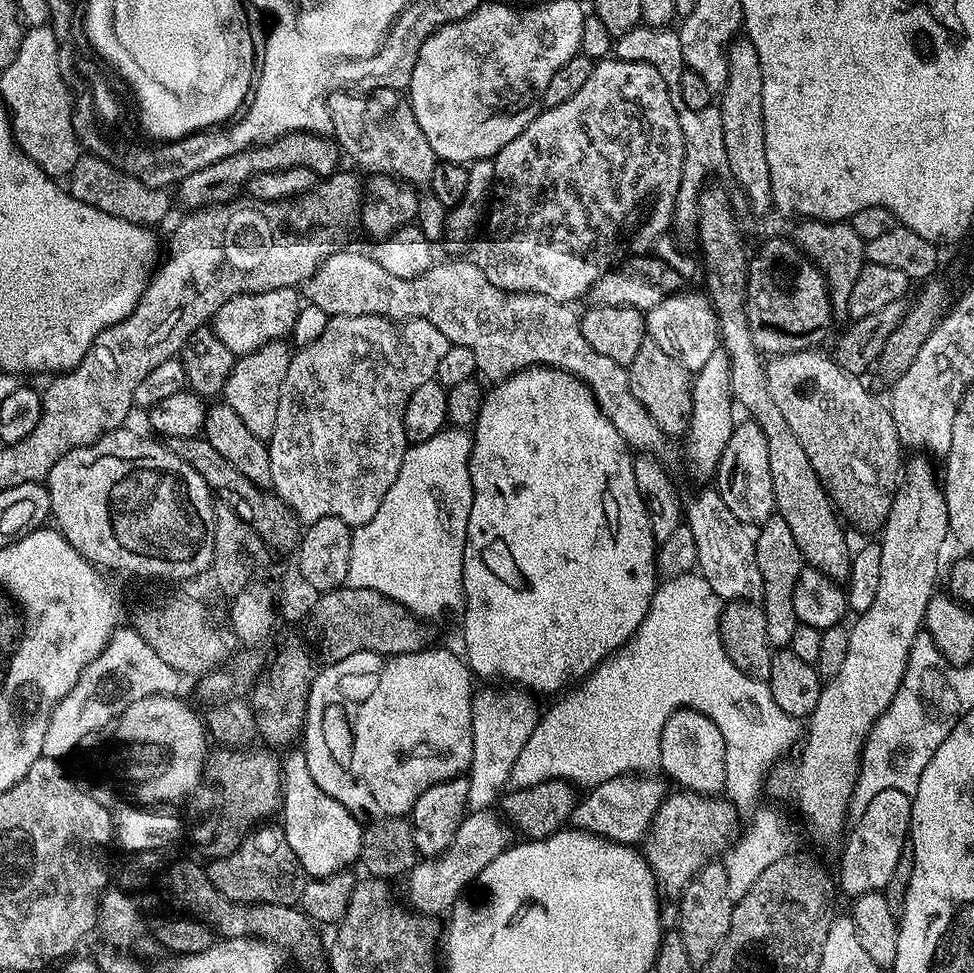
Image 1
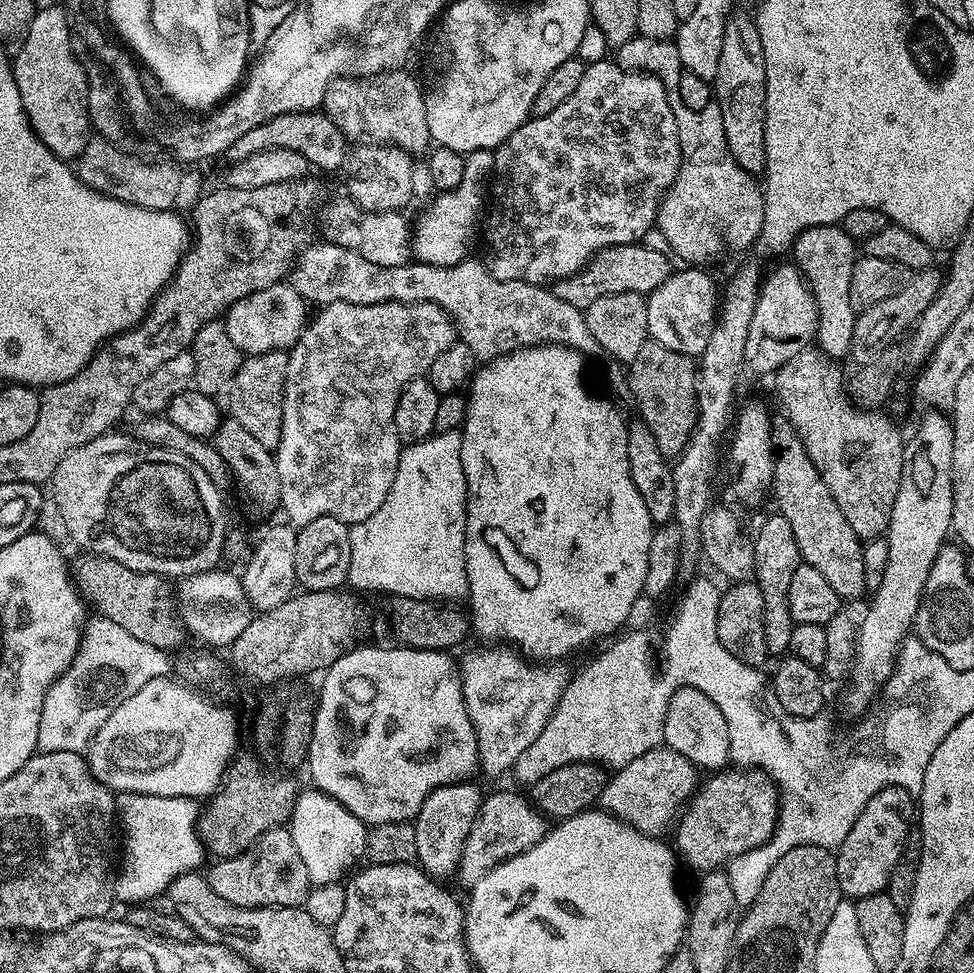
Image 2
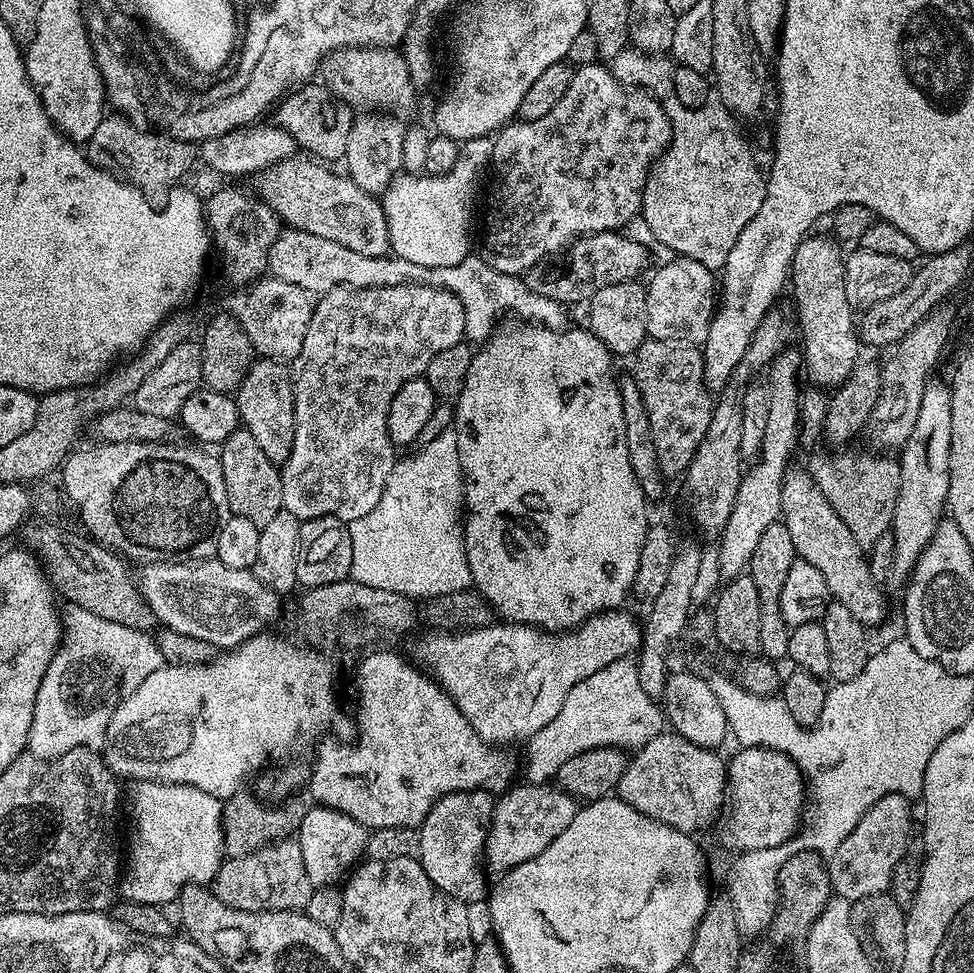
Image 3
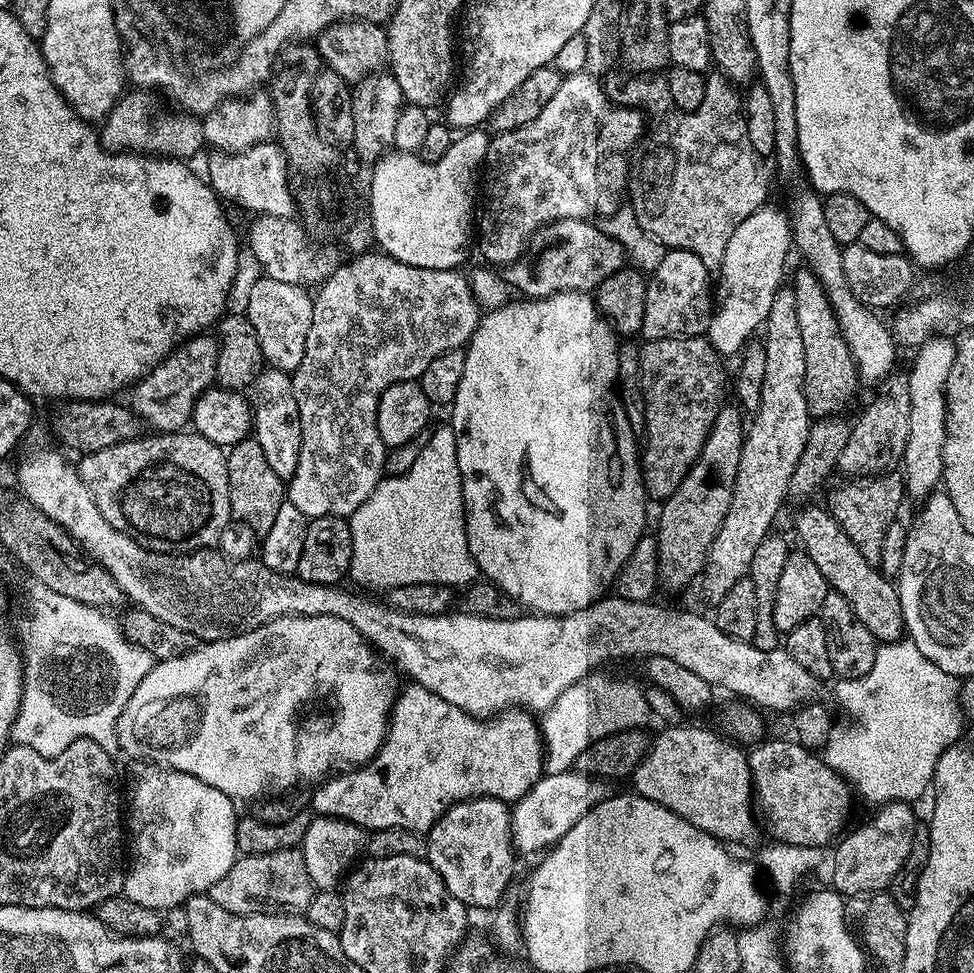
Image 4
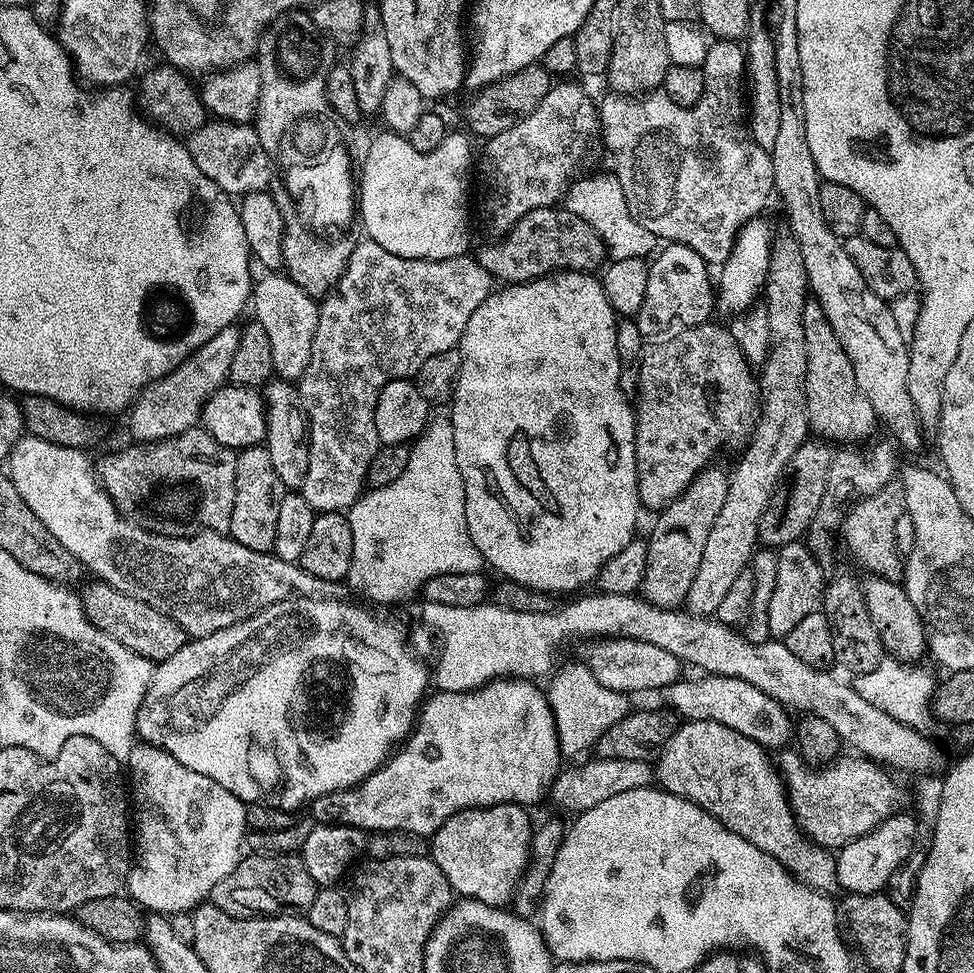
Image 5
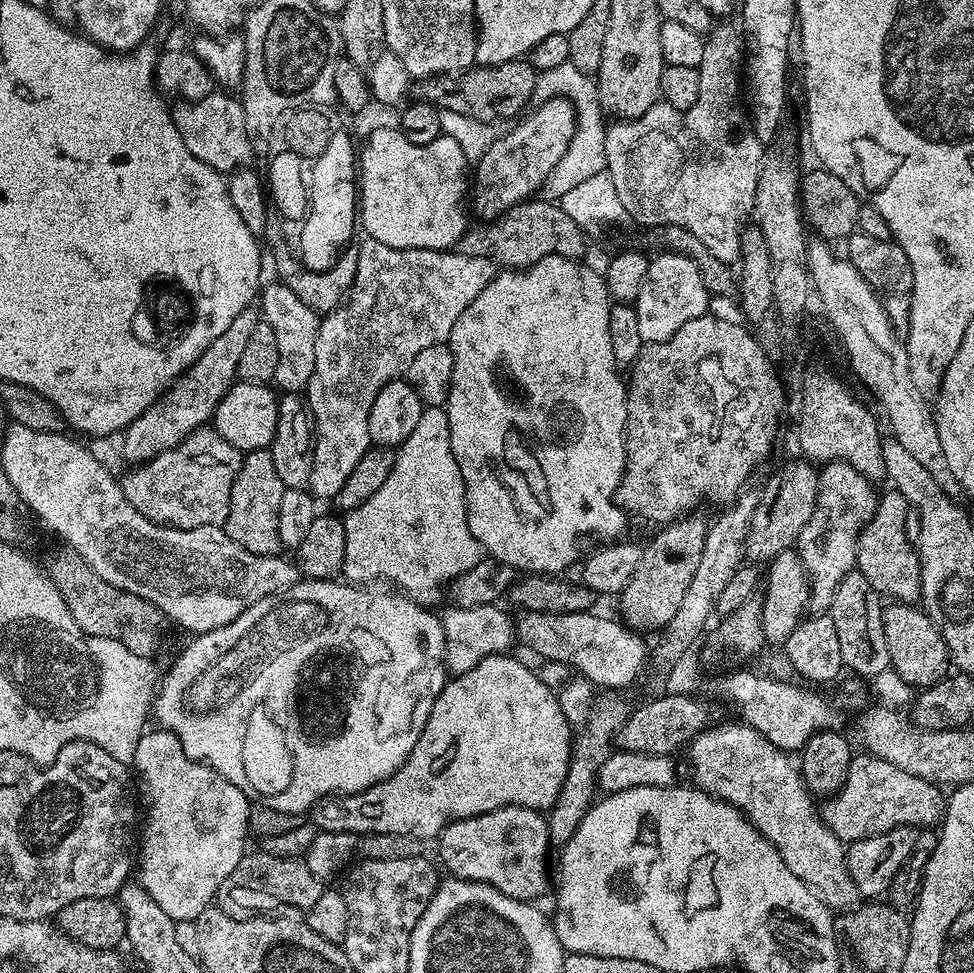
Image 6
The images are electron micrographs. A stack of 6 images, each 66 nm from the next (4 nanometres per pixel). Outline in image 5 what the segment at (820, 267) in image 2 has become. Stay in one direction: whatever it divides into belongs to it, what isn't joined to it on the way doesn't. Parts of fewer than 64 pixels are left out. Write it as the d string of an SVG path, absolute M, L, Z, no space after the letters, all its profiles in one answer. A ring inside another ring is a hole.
M809 298L802 310L802 331L806 334L804 411L808 413L811 435L840 446L856 446L867 441L867 436L878 428L874 406L870 406L866 394L858 390L854 366L850 366L846 350L842 350L842 342L838 342L834 334L834 326L830 326L822 306L814 298Z

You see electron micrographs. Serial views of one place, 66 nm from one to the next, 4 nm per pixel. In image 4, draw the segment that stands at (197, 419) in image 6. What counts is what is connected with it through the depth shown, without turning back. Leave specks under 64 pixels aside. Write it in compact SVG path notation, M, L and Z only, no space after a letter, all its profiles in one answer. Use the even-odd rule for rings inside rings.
M201 334L176 345L158 367L136 381L131 389L130 407L149 429L157 433L179 432L192 419L196 399L216 384L216 367L220 361L217 337Z

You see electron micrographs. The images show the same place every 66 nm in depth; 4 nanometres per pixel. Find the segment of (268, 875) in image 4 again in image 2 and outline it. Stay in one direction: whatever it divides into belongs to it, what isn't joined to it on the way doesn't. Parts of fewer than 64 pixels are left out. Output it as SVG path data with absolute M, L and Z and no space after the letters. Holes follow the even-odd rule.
M281 826L262 834L246 851L237 856L226 856L215 861L216 865L206 872L208 885L218 894L218 898L226 898L228 904L239 908L303 908L308 892L313 888L306 865L298 854L289 829Z

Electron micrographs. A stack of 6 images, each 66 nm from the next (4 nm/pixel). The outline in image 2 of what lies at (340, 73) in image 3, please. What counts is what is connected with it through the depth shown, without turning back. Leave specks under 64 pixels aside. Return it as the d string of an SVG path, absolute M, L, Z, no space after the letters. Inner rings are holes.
M384 71L363 78L337 78L325 90L323 111L349 141L386 144L409 154L427 153L433 138L430 126L426 126L424 88L421 81L419 84L406 71Z

